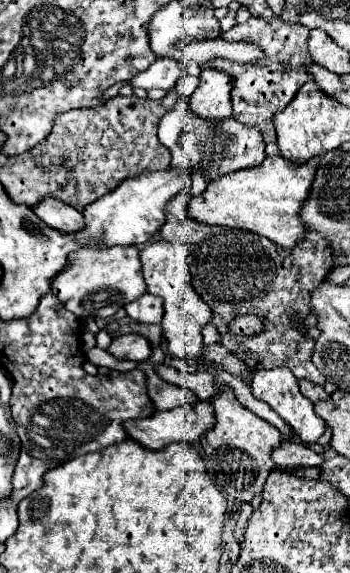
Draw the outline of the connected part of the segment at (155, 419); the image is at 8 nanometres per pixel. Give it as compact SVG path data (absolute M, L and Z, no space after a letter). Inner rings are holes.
M200 401L194 405L184 405L184 407L176 407L170 411L156 411L150 417L144 419L132 419L124 423L124 431L128 433L130 439L134 439L136 443L140 443L144 449L150 451L160 451L164 447L168 447L174 441L182 441L182 443L192 443L196 441L206 429L210 429L214 425L214 409L208 401Z

